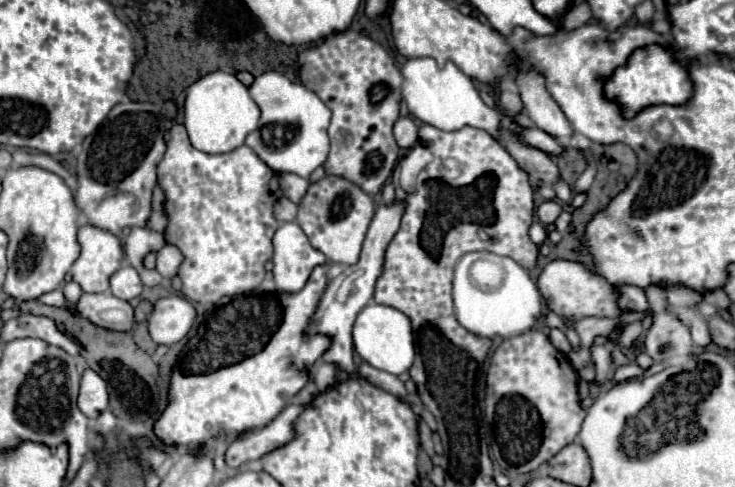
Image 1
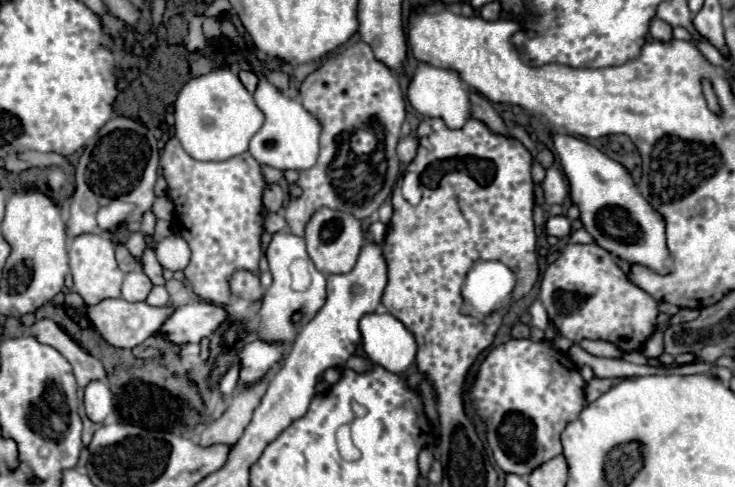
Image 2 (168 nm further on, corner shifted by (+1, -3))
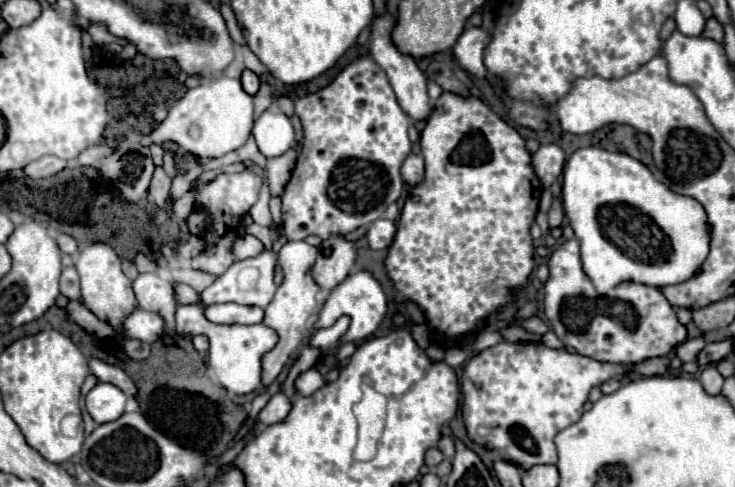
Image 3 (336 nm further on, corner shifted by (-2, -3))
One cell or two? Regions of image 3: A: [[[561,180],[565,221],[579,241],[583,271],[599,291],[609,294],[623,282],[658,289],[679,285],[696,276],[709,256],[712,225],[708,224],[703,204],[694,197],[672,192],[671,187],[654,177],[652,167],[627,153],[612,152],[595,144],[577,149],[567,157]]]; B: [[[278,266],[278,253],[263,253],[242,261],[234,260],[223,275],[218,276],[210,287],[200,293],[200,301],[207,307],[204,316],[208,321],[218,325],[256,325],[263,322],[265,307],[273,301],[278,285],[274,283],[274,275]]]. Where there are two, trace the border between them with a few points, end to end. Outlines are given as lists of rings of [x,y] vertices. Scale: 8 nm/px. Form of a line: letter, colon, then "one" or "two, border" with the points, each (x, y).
A: one
B: two, border (207, 307), (213, 303), (239, 302), (241, 304), (260, 306), (264, 310)

